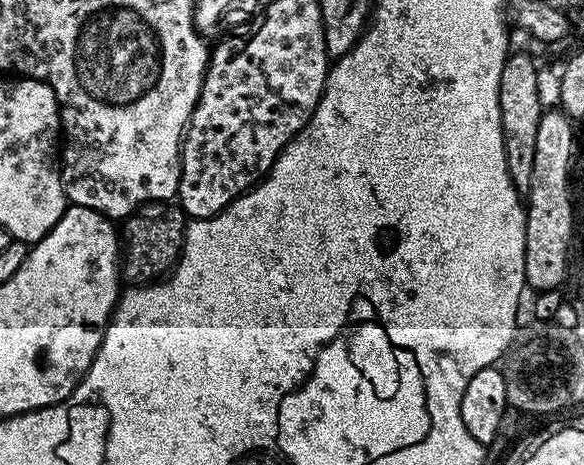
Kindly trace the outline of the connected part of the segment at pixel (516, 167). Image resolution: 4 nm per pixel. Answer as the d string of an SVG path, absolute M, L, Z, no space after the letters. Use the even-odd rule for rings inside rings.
M516 51L507 54L504 69L500 73L500 129L504 137L508 173L519 196L526 197L532 185L532 165L536 165L536 129L540 129L544 106L542 87L538 84L538 67L533 57Z

